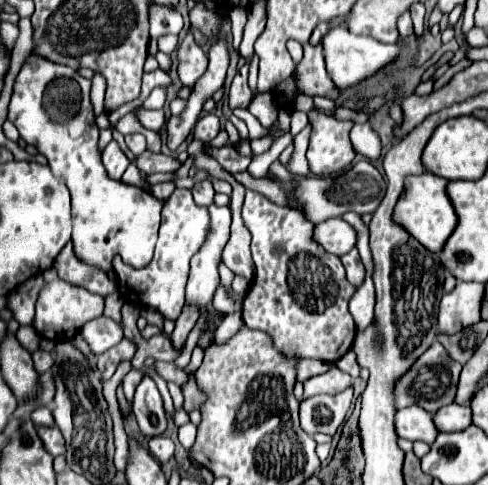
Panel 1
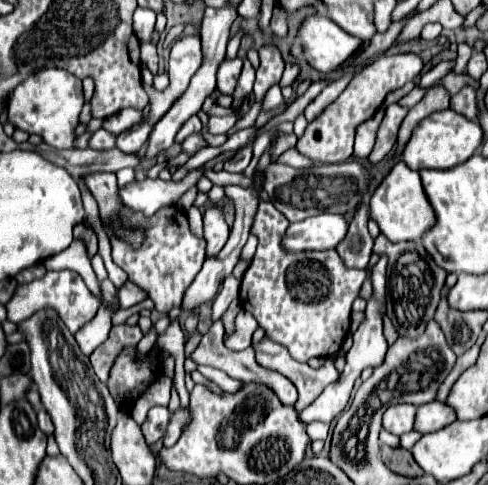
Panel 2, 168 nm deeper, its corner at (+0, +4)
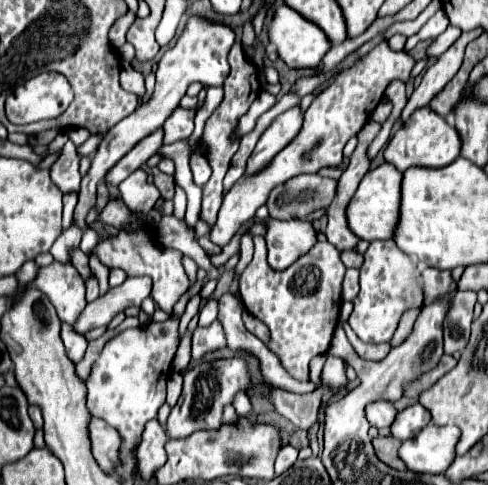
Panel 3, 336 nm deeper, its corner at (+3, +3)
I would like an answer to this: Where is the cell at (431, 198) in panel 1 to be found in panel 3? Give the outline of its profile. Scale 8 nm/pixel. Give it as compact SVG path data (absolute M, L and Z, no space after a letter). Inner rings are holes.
M382 163L376 169L370 169L366 177L360 181L354 197L346 207L350 231L354 231L358 239L364 241L392 239L394 227L398 223L398 209L400 209L400 181L402 181L402 173L390 163Z

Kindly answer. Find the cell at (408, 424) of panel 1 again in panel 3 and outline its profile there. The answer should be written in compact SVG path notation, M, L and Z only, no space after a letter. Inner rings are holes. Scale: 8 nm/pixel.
M376 401L376 403L366 405L366 419L376 429L390 427L394 423L394 419L396 419L396 413L398 411L388 401Z

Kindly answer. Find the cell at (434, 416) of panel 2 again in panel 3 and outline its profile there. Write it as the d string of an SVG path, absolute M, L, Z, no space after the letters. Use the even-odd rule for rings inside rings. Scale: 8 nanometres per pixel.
M416 403L398 413L398 419L394 419L390 433L392 433L392 437L406 441L406 439L412 439L414 435L418 435L418 431L422 427L426 427L428 423L430 423L430 413L420 403Z

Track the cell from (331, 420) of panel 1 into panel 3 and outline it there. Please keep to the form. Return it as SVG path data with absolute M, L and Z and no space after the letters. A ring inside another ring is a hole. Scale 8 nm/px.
M372 241L360 267L360 291L352 301L354 309L348 319L352 331L364 343L386 343L392 339L404 311L420 307L422 301L424 291L420 285L420 269L416 261L412 261L390 241Z

